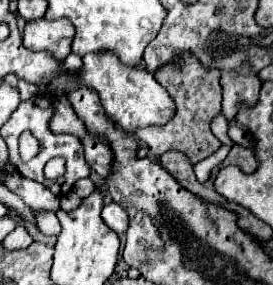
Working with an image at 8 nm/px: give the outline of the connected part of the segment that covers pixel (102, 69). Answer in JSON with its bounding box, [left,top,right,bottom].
[49,52,175,134]

